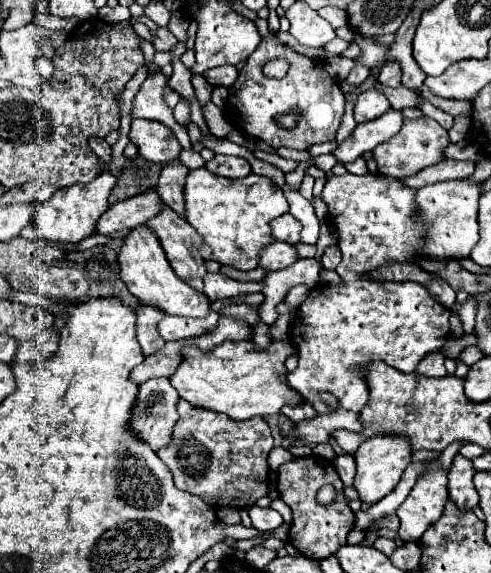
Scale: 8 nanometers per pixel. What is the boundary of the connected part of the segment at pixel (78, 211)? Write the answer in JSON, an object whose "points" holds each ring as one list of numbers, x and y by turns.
{"points":[[109,170,101,172,89,184,73,184,67,188,59,188,47,202,34,202,33,224,37,226,41,238,53,242,79,242,93,234,93,226,97,218,109,208,109,194,117,184,117,176]]}

